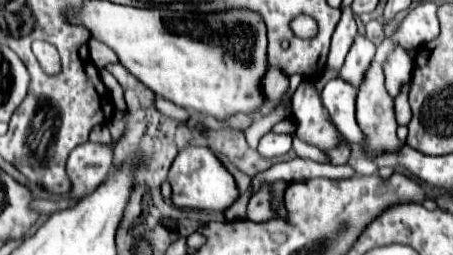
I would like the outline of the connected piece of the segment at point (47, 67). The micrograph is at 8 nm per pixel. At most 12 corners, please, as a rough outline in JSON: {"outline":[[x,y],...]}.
{"outline":[[33,42],[45,74],[59,74],[61,62],[55,46]]}

